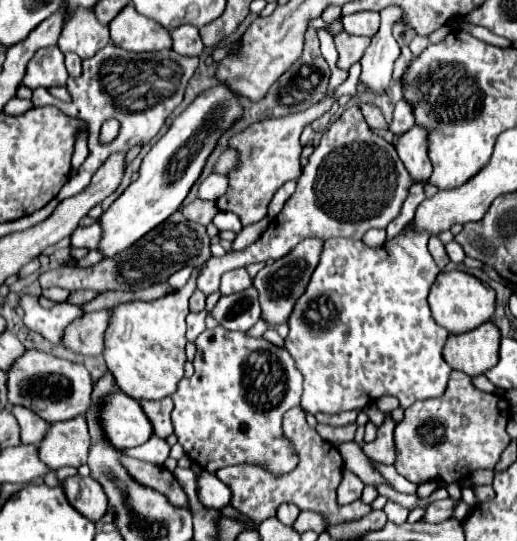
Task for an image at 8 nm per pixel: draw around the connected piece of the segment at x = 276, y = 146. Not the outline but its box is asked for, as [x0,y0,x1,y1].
[217,94,333,226]

